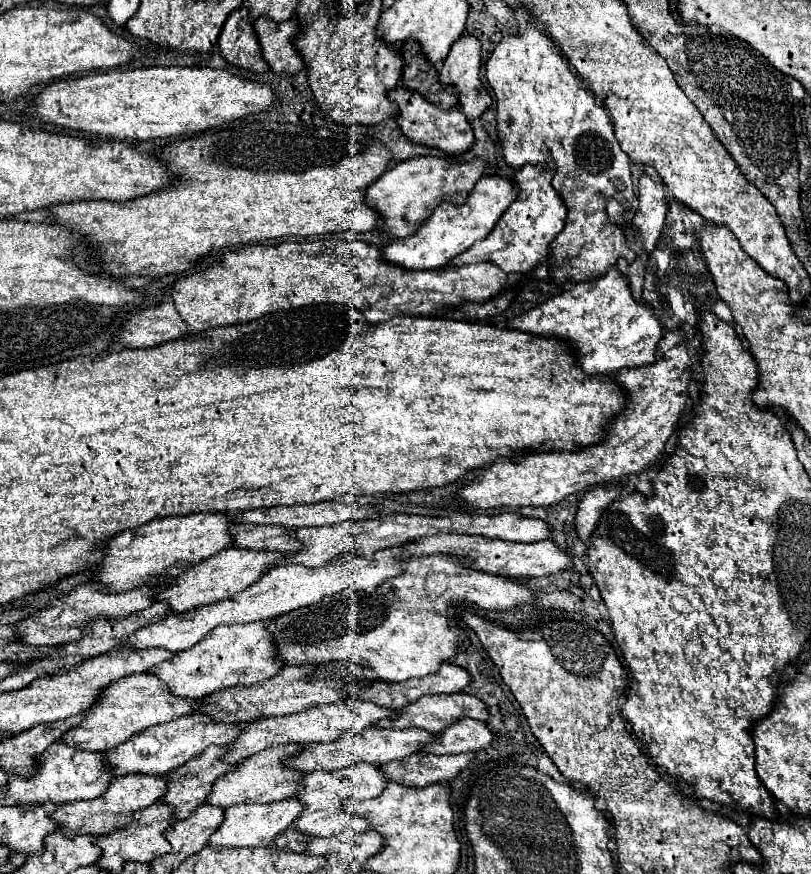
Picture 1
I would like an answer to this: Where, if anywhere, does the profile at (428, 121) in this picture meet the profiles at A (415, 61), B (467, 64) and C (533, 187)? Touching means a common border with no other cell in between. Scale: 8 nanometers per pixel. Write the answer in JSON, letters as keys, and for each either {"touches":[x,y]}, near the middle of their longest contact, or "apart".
{"A":{"touches":[427,98]},"B":{"touches":[463,113]},"C":"apart"}

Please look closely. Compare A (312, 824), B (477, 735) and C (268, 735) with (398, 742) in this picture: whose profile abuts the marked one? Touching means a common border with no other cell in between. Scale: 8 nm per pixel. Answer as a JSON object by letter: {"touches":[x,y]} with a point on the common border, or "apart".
{"A":{"touches":[343,767]},"B":{"touches":[431,743]},"C":{"touches":[342,735]}}

